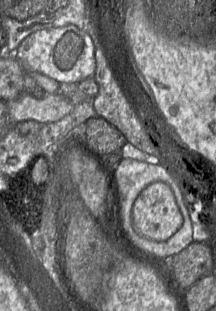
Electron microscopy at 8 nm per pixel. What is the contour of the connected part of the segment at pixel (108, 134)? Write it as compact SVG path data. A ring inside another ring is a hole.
M95 116L86 122L85 142L97 156L102 156L121 150L127 140L116 127L104 118Z

